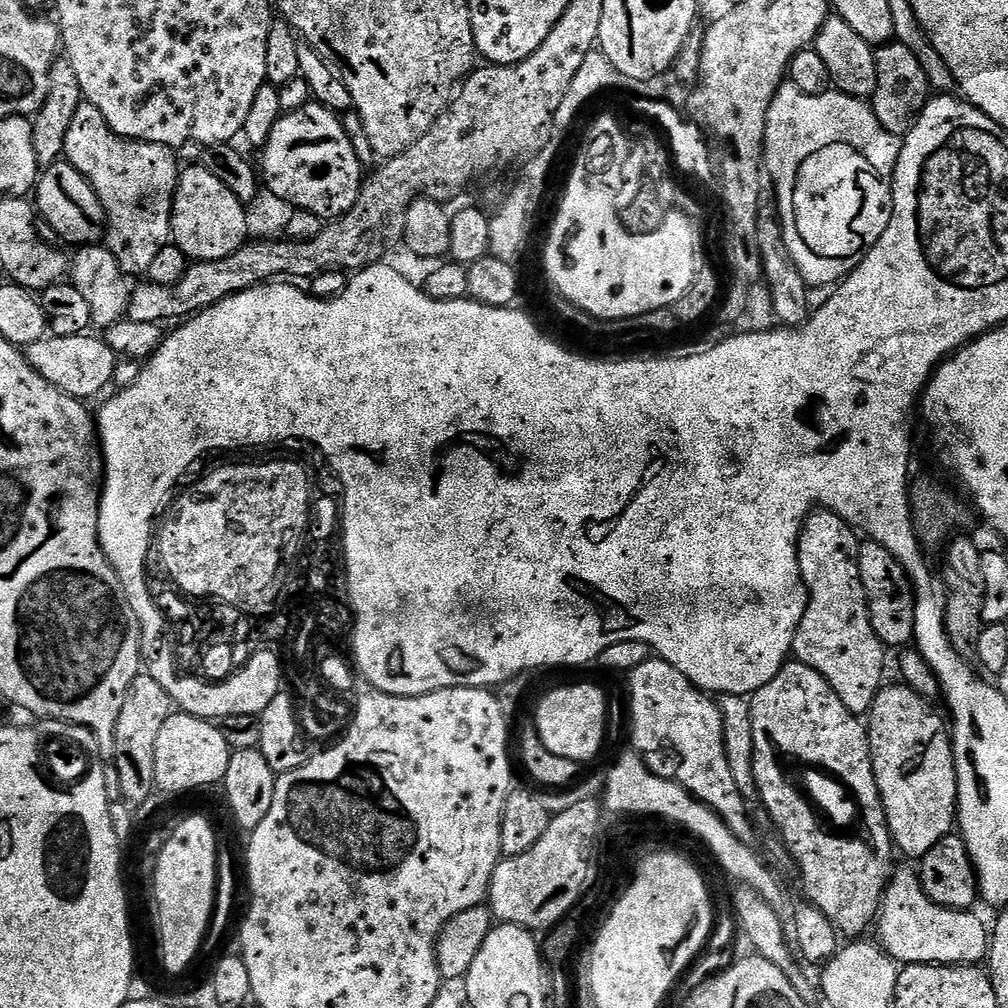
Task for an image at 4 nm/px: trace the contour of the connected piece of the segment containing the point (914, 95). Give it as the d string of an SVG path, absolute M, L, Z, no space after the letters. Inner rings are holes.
M897 42L881 44L875 49L875 53L876 89L872 91L870 107L878 122L882 122L882 126L890 130L890 134L903 138L915 126L917 116L930 99L926 73L906 45Z

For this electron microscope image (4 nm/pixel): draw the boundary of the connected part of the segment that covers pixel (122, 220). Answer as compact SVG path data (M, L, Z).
M87 102L81 103L71 119L66 133L63 159L78 170L94 186L104 207L106 217L106 246L114 254L118 266L125 276L143 277L150 270L158 250L162 250L172 239L172 199L176 183L180 180L181 165L176 165L177 153L161 144L144 144L141 140L127 140L118 135L98 114L98 110Z

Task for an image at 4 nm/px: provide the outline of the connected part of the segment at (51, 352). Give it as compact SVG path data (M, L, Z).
M83 334L72 337L60 337L49 335L43 340L27 345L26 357L30 366L42 374L42 378L46 378L46 382L50 382L50 386L54 386L58 390L62 390L66 394L70 394L75 400L91 401L91 396L96 396L105 387L111 385L112 375L116 369L116 361L118 359L116 352L110 350L110 346L106 346L104 340L99 336L90 336L91 334Z

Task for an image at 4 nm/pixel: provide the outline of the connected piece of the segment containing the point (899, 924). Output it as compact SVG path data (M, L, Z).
M897 867L880 901L879 947L901 965L951 964L980 966L987 961L990 928L984 925L979 911L938 906L924 892L919 875L908 868Z

